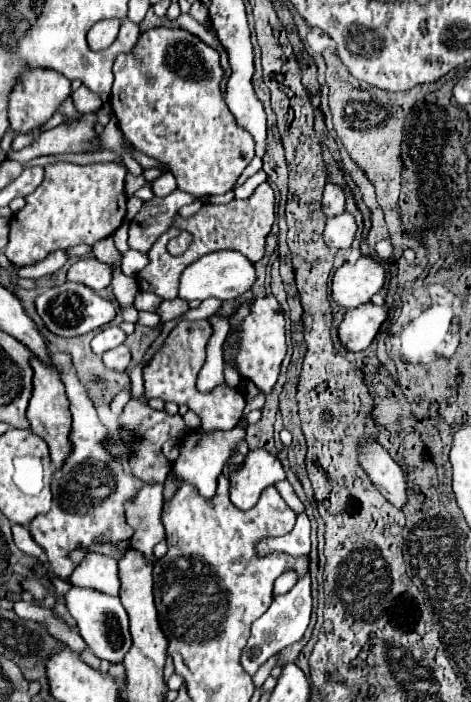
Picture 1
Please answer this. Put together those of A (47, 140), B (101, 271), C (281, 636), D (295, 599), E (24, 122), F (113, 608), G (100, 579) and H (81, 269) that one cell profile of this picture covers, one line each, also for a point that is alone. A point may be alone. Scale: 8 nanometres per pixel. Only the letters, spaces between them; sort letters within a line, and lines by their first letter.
A
B H
C D
E
F
G

